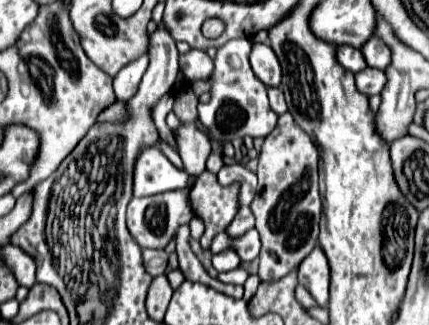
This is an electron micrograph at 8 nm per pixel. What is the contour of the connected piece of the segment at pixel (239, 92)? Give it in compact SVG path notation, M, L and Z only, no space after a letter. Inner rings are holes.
M246 38L226 42L224 46L218 48L218 54L214 58L214 74L210 78L212 98L208 104L198 104L198 118L210 130L210 136L214 138L212 154L208 156L208 162L206 162L206 170L212 174L218 174L218 170L222 168L222 150L220 150L216 138L222 142L228 142L234 138L244 138L244 136L266 138L278 122L278 114L272 112L272 108L268 104L266 86L252 74L252 68L248 62L250 50L252 50L252 42Z

